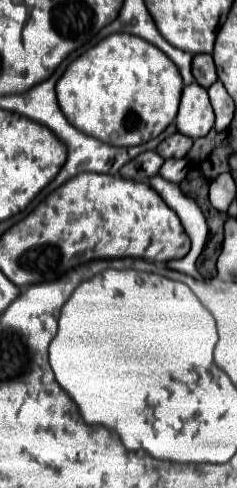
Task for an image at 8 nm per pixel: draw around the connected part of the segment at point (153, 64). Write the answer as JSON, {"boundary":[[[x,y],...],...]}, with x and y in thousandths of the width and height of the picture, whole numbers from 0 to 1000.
{"boundary":[[[464,70],[287,131],[236,172],[236,197],[287,250],[354,275],[464,299],[582,299],[633,283],[658,283],[743,242],[768,180],[751,139],[650,90],[557,70]]]}

